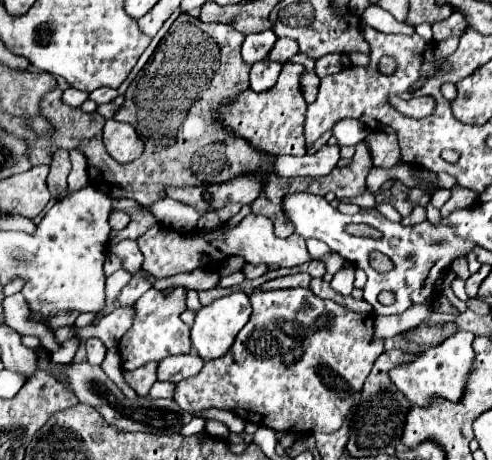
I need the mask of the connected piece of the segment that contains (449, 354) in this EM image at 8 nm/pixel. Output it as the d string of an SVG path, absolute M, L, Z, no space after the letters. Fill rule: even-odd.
M457 332L449 336L445 342L429 348L425 354L419 354L415 362L397 366L391 370L391 380L399 390L417 406L429 406L431 400L443 398L449 402L459 402L465 392L467 376L473 370L475 352L473 352L473 334L471 332Z

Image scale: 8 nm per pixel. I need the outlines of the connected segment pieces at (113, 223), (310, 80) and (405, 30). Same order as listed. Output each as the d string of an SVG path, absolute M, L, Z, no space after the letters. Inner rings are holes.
M113 210L109 215L109 225L113 230L122 230L129 224L129 214L123 211Z
M305 70L303 78L301 78L301 90L303 90L303 98L307 104L311 104L315 100L317 88L319 88L319 76L313 70Z
M369 6L365 10L365 22L371 24L375 30L379 32L387 32L387 34L413 34L415 28L403 22L397 22L389 12L385 12L379 6Z

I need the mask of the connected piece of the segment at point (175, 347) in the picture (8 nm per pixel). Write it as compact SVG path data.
M185 288L173 290L165 296L161 290L147 290L135 304L135 318L133 326L123 334L119 340L119 354L121 354L121 370L139 368L139 364L147 364L151 360L163 360L171 354L189 354L191 352L191 338L189 326L185 326L179 316L185 310Z

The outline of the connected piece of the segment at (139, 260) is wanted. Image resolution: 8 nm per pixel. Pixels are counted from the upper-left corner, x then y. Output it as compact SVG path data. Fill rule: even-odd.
M121 240L119 244L115 244L113 248L113 254L117 254L123 262L123 270L127 270L129 274L135 274L141 270L141 264L143 264L143 254L137 246L135 240Z

